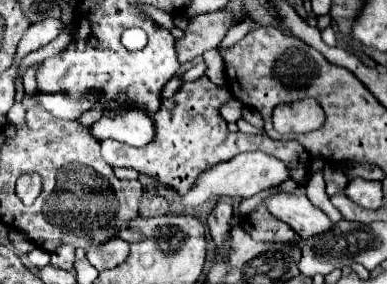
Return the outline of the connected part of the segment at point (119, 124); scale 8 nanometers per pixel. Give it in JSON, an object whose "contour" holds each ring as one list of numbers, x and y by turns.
{"contour":[[123,110,121,114,115,116,103,116,95,124,91,124,89,134,93,138,107,140,119,140,135,148,143,148,155,140,155,124,149,116,141,114,139,110]]}

